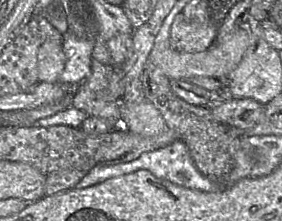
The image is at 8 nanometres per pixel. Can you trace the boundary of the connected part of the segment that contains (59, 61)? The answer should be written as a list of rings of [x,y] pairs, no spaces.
[[[55,27],[54,32],[41,45],[38,53],[39,82],[57,83],[65,65],[63,34]]]

